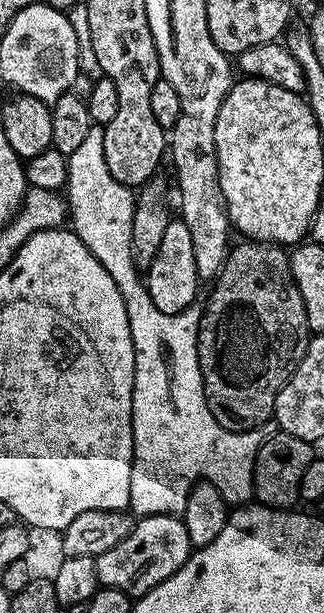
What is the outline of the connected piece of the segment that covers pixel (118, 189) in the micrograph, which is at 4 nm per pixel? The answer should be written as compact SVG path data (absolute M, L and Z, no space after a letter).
M92 127L89 131L89 135L77 146L77 151L73 151L67 157L65 200L69 214L70 228L79 236L81 243L85 243L85 247L89 247L89 251L93 251L93 255L99 260L101 267L105 267L105 271L109 271L109 276L112 277L113 283L117 283L117 291L121 291L121 295L125 299L125 311L129 315L129 327L133 335L133 351L135 352L135 382L133 383L133 467L131 468L131 478L129 479L130 512L134 514L136 518L165 515L166 513L181 515L185 511L185 503L189 499L189 491L198 480L207 480L213 483L229 507L238 507L248 504L254 498L252 481L257 451L268 438L272 437L273 434L280 430L279 425L272 419L265 422L259 429L251 429L249 432L233 432L229 431L228 428L221 427L217 419L213 417L213 413L209 411L208 401L205 399L204 381L201 375L201 367L199 366L199 356L197 355L197 335L199 334L199 320L203 317L203 309L200 308L198 304L193 304L180 313L165 315L165 311L157 311L157 307L153 304L153 299L149 299L146 280L141 276L141 270L133 263L133 247L131 244L133 243L135 193L128 189L126 185L117 183L117 179L113 179L108 165L105 164L105 139L103 138L102 128Z

